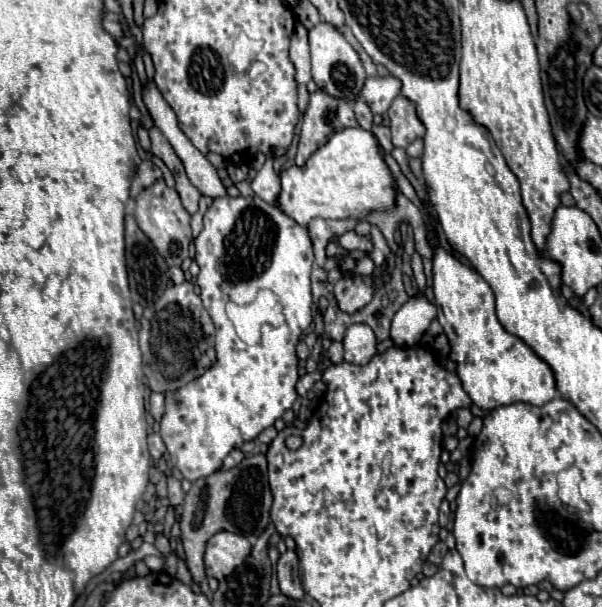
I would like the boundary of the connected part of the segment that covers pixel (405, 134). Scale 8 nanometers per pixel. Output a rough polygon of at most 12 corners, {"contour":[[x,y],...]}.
{"contour":[[397,96],[389,108],[393,146],[425,134],[415,104]]}

